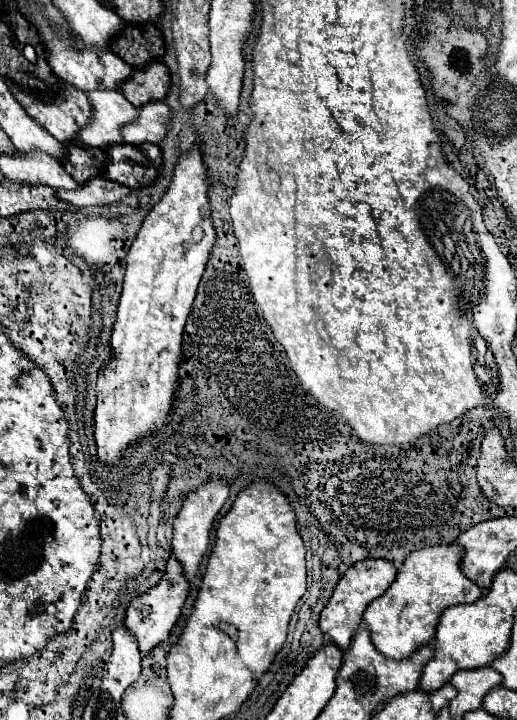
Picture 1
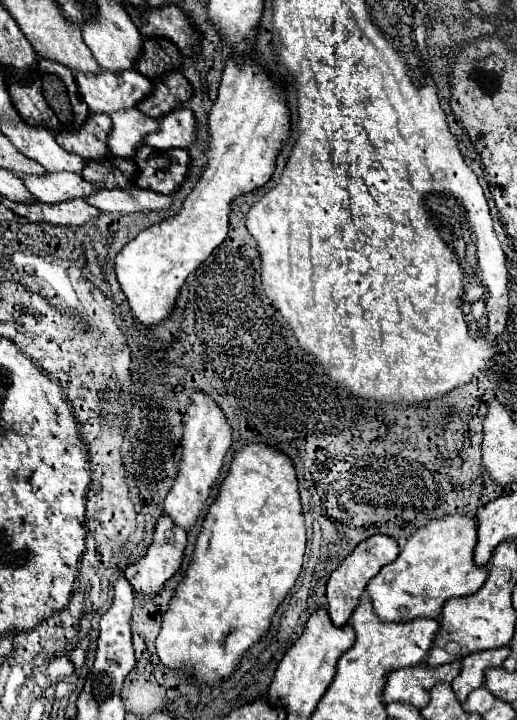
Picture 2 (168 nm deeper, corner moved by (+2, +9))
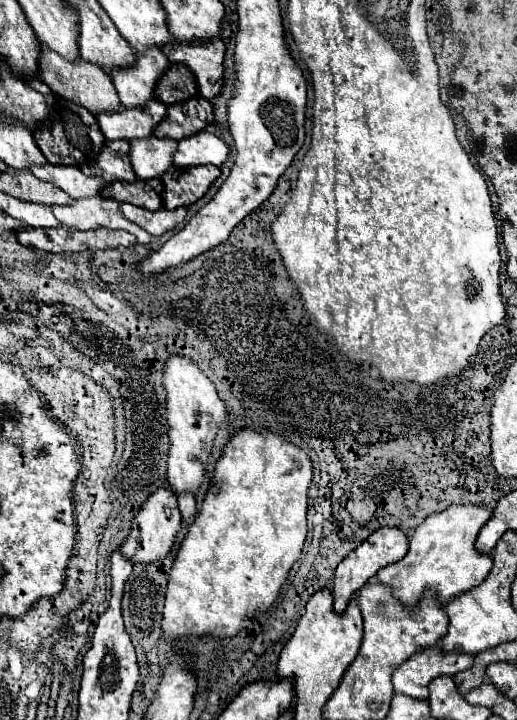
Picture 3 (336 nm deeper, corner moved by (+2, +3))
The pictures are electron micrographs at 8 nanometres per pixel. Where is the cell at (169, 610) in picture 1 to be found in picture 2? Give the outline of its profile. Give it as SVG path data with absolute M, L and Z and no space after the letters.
M162 513L156 527L154 527L154 537L152 537L152 541L150 541L150 545L146 549L146 555L138 563L130 563L124 569L124 575L130 581L132 589L136 593L142 593L144 597L158 595L162 585L178 571L178 567L182 563L184 547L186 547L186 531L182 531L182 527L174 525L174 521L170 521L170 517L166 513Z

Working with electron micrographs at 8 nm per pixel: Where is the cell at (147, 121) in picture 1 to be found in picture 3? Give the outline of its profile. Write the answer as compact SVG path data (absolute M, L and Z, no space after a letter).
M204 129L204 131L198 131L198 133L178 141L178 149L174 151L174 165L178 165L178 167L188 167L188 165L196 167L196 165L208 165L210 163L210 165L220 167L226 161L226 157L228 157L228 145L222 139L218 139L214 133Z

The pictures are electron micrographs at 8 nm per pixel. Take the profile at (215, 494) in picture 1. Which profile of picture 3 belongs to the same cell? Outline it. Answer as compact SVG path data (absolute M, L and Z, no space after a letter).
M174 355L164 365L164 387L168 393L168 485L174 495L196 495L208 467L218 429L226 427L226 407L220 401L212 381L186 357Z

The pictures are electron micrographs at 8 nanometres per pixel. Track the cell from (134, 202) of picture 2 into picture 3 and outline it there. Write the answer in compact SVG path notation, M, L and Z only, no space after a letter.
M120 203L120 211L128 221L140 225L142 229L146 229L154 237L158 237L158 235L166 233L168 229L176 227L186 217L186 207L178 207L174 211L164 209L164 207L156 209L156 211L148 211L148 209L138 207L138 205Z

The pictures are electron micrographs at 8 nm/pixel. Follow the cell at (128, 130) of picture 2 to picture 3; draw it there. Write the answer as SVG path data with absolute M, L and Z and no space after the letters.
M154 135L144 139L130 139L130 163L138 179L160 177L172 165L172 151L178 143L174 139L158 139Z

